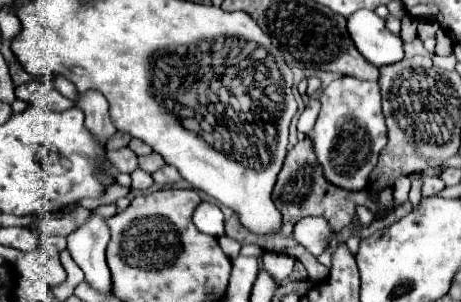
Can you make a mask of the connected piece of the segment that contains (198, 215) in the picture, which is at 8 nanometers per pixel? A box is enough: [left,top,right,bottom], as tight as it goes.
[193,201,225,237]

